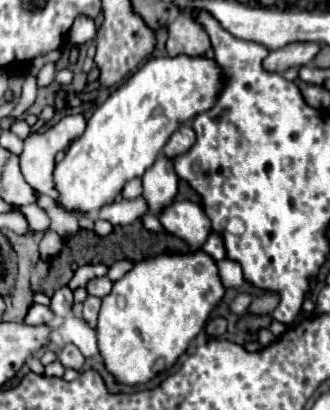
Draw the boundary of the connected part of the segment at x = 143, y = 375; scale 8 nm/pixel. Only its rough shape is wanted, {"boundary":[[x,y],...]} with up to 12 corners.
{"boundary":[[202,251],[134,265],[102,299],[106,371],[168,371],[226,289]]}

